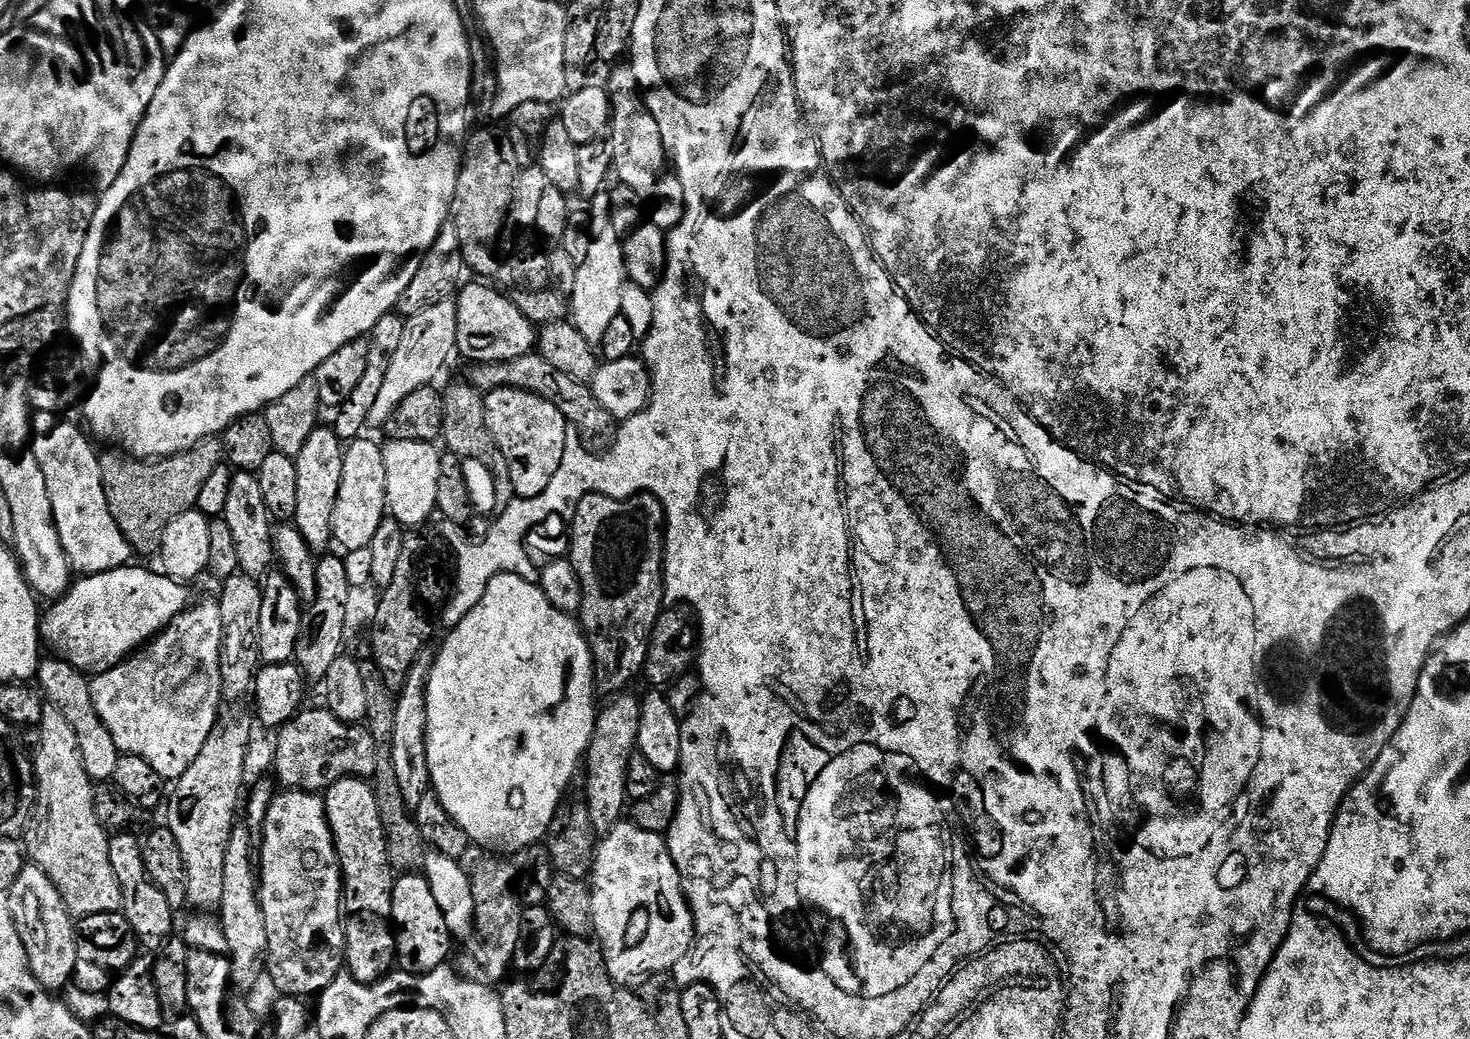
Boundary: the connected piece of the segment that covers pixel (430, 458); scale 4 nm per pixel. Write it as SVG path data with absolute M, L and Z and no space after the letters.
M388 440L383 445L384 462L386 464L386 498L388 499L388 512L391 519L398 521L399 524L404 525L405 529L416 530L419 524L427 522L431 516L436 512L436 503L438 502L438 474L440 473L440 458L442 455L441 449L436 449L437 445L432 442L402 442L401 440Z

